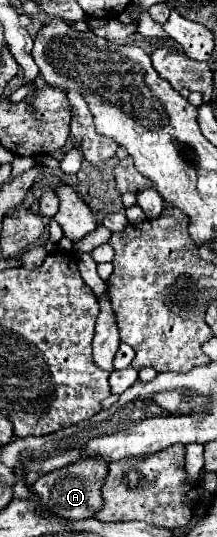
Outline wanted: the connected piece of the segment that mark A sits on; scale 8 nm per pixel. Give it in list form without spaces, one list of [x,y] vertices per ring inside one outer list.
[[[79,459],[79,463],[71,463],[71,467],[61,467],[59,471],[51,471],[51,475],[41,475],[33,483],[33,491],[41,497],[41,503],[57,517],[63,517],[67,521],[79,521],[89,519],[103,507],[101,487],[105,483],[109,471],[109,463],[103,463],[103,459]]]

